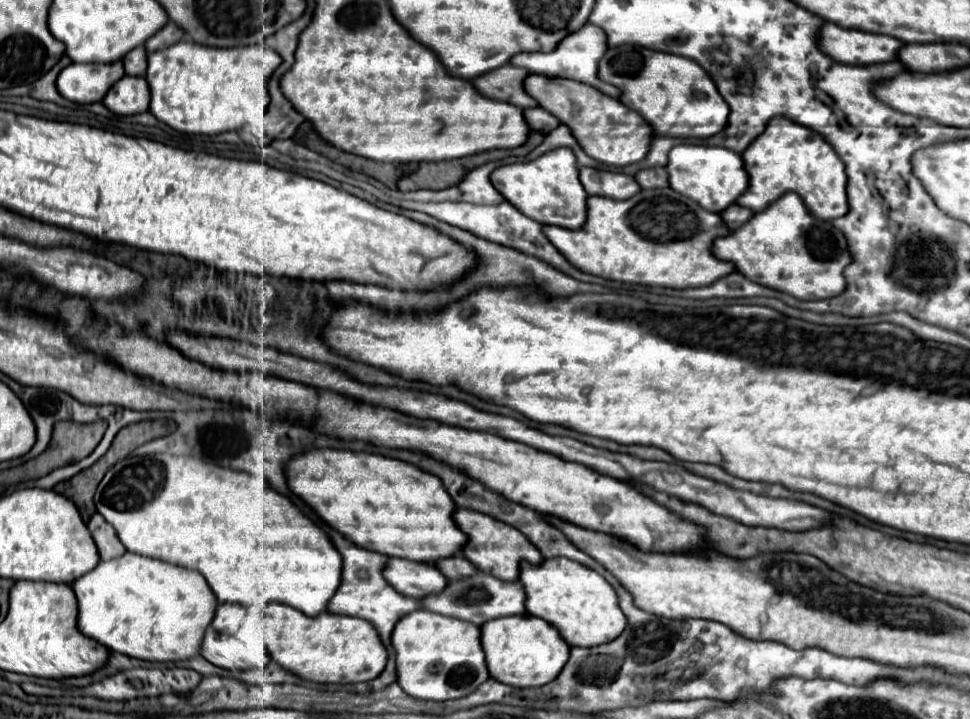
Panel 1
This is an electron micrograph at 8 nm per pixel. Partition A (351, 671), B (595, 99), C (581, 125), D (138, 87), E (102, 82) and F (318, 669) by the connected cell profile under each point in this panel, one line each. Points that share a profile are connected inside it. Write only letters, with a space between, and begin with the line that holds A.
A F
B C
D
E

